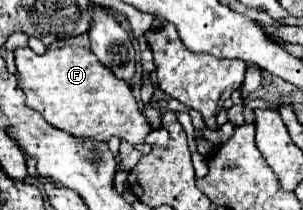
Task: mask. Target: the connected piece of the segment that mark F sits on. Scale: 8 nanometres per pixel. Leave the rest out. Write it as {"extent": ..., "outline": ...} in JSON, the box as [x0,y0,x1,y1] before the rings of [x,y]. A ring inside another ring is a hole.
{"extent":[16,46,152,144],"outline":[[[66,46],[66,48],[50,48],[44,56],[34,54],[30,48],[18,48],[16,52],[16,68],[18,68],[18,86],[26,94],[26,104],[42,114],[42,118],[58,130],[64,130],[78,138],[94,138],[100,142],[108,142],[112,136],[126,140],[130,144],[142,144],[148,132],[152,130],[146,116],[140,112],[132,88],[128,82],[116,78],[88,48],[82,46]]]}

